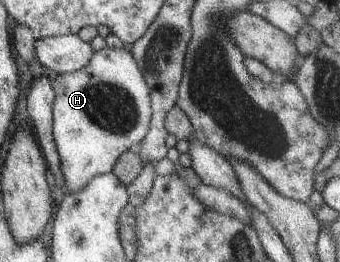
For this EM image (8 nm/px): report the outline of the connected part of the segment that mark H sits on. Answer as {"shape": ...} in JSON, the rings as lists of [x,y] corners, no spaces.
{"shape":[[[107,46],[94,51],[91,59],[77,71],[52,75],[51,80],[55,92],[51,110],[52,136],[59,156],[61,187],[63,194],[67,195],[78,192],[92,177],[110,173],[119,154],[136,147],[144,138],[152,114],[149,99],[151,90],[130,51]]]}

